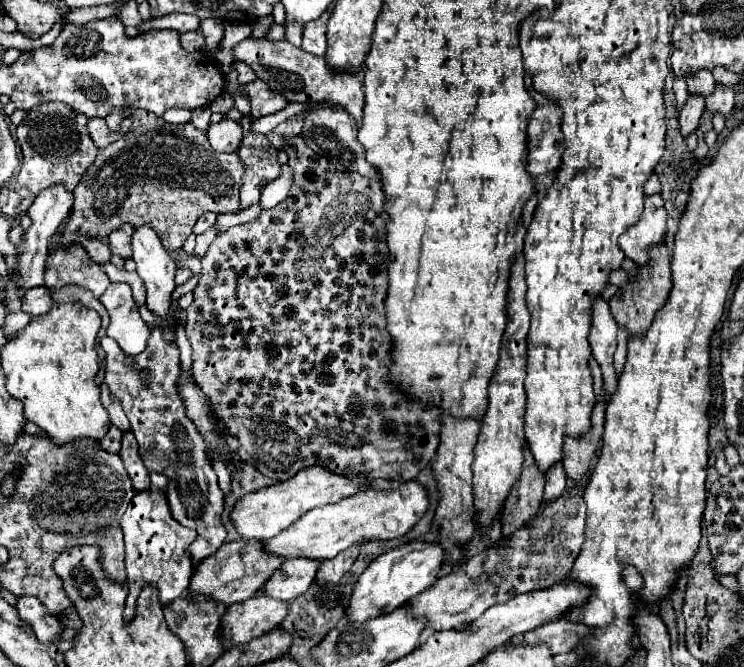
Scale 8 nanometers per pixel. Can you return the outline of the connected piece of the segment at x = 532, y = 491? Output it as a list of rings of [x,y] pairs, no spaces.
[[[524,446],[524,462],[520,480],[512,486],[504,510],[502,510],[502,530],[504,534],[522,528],[536,512],[540,512],[542,496],[544,496],[546,474],[536,466],[536,460],[528,446]]]

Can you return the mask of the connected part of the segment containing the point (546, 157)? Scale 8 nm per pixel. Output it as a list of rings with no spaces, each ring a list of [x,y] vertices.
[[[554,104],[538,106],[528,122],[528,174],[538,176],[554,172],[564,154],[564,136],[560,132],[560,108]]]

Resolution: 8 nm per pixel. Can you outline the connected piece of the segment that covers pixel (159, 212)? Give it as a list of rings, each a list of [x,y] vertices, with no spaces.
[[[190,122],[180,126],[164,124],[150,132],[140,132],[138,128],[132,128],[128,136],[122,136],[110,146],[98,150],[94,164],[88,166],[84,178],[74,188],[74,208],[68,224],[62,228],[60,244],[76,246],[84,236],[100,240],[100,238],[106,238],[112,230],[128,222],[136,228],[144,224],[152,226],[152,230],[162,240],[162,246],[168,252],[178,252],[184,246],[186,238],[190,236],[196,220],[204,212],[226,214],[230,212],[230,208],[232,212],[240,212],[242,174],[244,174],[244,164],[240,156],[236,154],[236,164],[232,166],[220,164],[220,154],[210,146],[206,132],[194,128]]]

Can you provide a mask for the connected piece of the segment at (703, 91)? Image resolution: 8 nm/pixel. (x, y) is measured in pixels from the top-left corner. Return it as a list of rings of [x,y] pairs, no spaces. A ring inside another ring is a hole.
[[[698,70],[696,74],[690,74],[686,76],[688,80],[688,92],[690,94],[700,94],[700,96],[710,96],[712,94],[712,88],[714,88],[714,78],[712,78],[712,72],[710,70]]]

